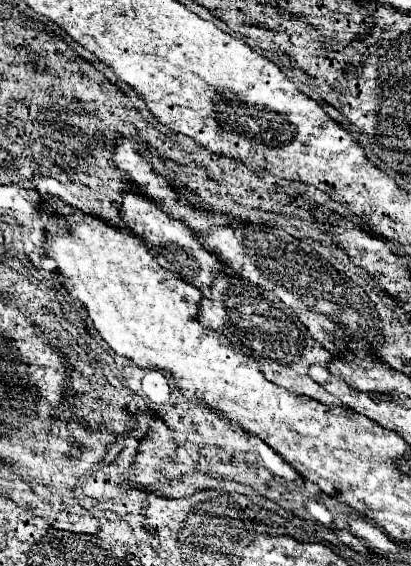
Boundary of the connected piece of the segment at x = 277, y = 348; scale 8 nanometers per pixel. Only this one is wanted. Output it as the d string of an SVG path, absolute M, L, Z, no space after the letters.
M226 268L226 272L218 272L214 278L212 298L202 298L200 322L206 328L224 334L240 352L254 358L270 382L296 394L320 398L322 404L342 406L336 396L330 396L308 376L310 364L328 366L334 356L320 348L320 344L312 340L308 328L300 322L300 318L282 300L276 300L276 296L268 290L250 284L248 280L236 276L234 272L230 272L230 268Z

